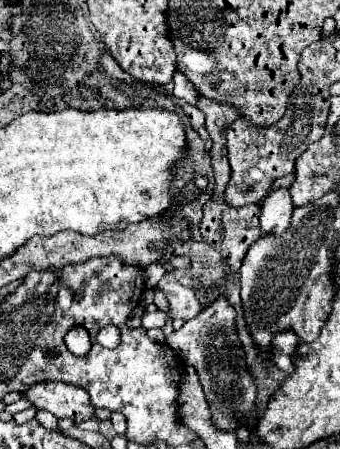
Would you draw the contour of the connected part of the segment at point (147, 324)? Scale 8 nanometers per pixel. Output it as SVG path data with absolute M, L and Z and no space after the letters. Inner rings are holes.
M156 311L156 313L144 313L142 317L142 327L144 329L152 329L152 327L164 327L166 325L166 313Z

